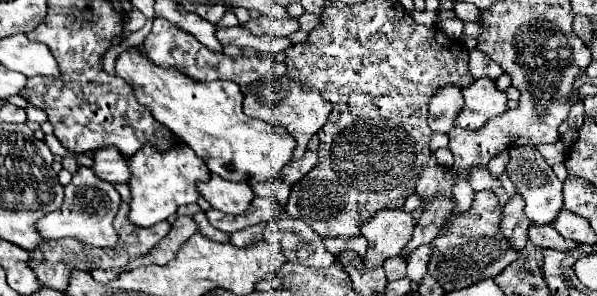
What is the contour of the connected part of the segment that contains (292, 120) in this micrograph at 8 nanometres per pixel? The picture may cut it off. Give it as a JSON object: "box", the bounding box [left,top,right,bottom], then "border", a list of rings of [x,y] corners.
{"box":[244,76,332,160],"border":[[[266,76],[262,80],[256,80],[256,84],[250,84],[248,92],[244,94],[244,112],[248,116],[260,118],[268,124],[280,124],[296,138],[294,160],[304,156],[308,140],[324,126],[330,110],[332,104],[326,102],[316,88],[302,86],[298,80],[290,76]]]}

